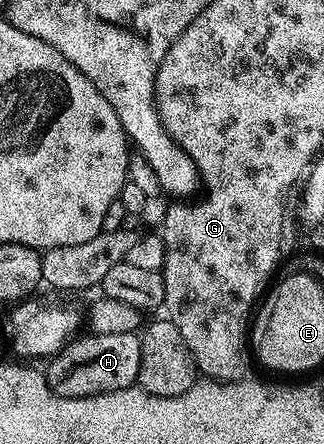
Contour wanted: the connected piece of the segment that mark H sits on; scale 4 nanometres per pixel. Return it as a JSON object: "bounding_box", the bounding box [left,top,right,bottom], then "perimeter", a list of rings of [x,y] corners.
{"bounding_box":[45,333,141,398],"perimeter":[[[136,333],[105,334],[96,336],[86,334],[80,340],[72,339],[63,349],[55,353],[51,364],[45,368],[47,385],[65,398],[85,398],[102,392],[112,392],[130,388],[139,379],[141,366],[141,346]]]}

